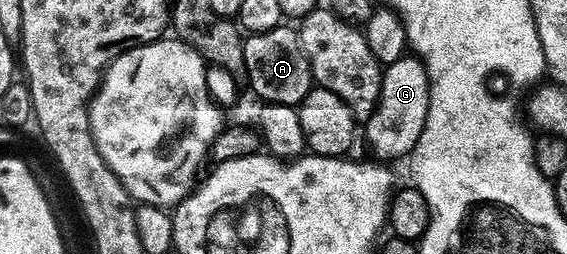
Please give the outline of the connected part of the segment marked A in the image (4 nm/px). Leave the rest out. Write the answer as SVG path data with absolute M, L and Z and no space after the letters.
M281 25L244 39L244 75L260 101L296 107L312 90L314 80L299 34L288 27Z

